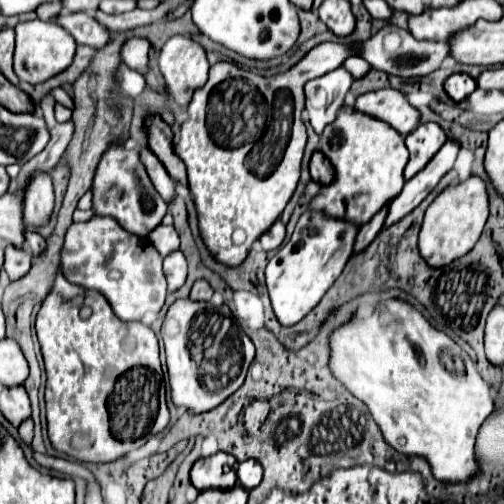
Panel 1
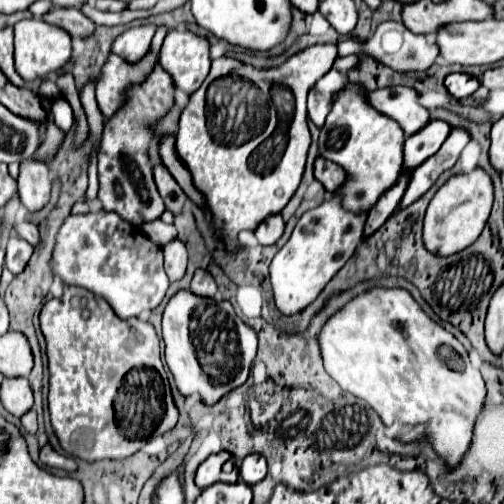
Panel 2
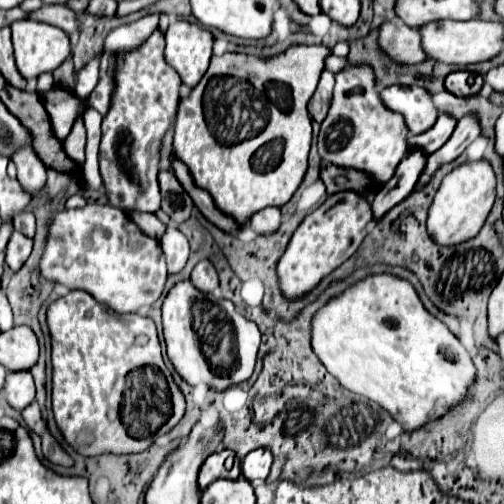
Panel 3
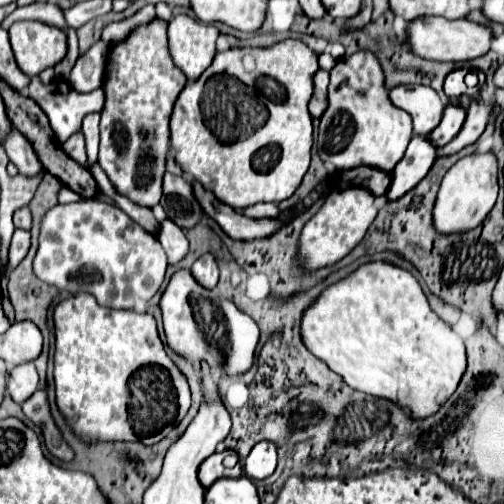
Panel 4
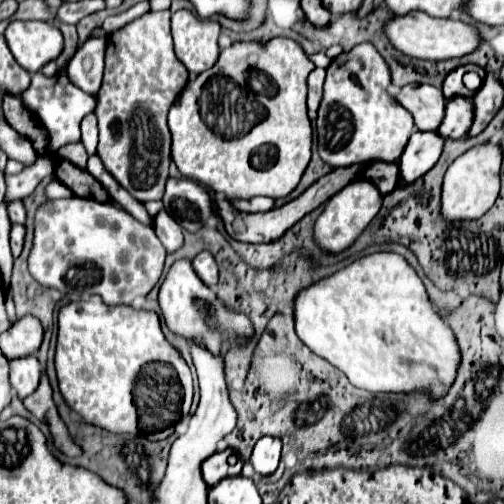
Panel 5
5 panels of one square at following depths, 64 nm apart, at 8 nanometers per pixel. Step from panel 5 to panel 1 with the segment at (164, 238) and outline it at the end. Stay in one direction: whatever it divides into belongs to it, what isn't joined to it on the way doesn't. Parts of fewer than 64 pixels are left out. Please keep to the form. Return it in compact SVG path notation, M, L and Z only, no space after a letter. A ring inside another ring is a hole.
M172 252L164 258L164 276L168 280L168 292L176 292L178 288L182 288L188 276L186 258L182 252Z

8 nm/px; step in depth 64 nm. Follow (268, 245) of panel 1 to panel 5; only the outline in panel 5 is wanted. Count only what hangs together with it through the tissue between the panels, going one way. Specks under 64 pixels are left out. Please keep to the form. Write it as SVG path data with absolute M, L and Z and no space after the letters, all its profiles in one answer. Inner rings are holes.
M252 198L252 200L234 200L232 202L234 208L238 208L240 212L248 212L248 214L254 214L254 212L268 212L274 208L274 200L272 198Z

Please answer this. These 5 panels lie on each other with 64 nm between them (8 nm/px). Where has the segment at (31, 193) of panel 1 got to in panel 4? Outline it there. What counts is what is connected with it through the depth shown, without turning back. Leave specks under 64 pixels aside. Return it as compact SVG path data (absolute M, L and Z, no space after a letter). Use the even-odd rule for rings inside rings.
M12 132L6 138L4 150L6 150L10 162L16 164L18 174L32 178L32 176L38 176L42 172L42 164L38 160L32 144L20 132Z

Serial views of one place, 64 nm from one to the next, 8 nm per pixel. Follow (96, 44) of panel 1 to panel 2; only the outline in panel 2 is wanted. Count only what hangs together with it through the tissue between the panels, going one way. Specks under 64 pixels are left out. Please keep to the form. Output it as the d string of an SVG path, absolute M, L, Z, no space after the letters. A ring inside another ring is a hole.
M52 8L44 20L64 28L74 38L88 38L96 32L96 24L76 8Z

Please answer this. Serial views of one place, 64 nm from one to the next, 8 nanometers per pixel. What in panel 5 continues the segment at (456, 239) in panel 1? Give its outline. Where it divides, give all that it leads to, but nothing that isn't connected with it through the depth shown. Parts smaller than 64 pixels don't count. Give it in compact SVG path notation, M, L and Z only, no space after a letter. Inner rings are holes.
M480 144L456 158L442 184L442 218L446 222L458 222L458 220L478 220L484 216L496 202L500 192L500 164L502 164L502 152L498 144Z

